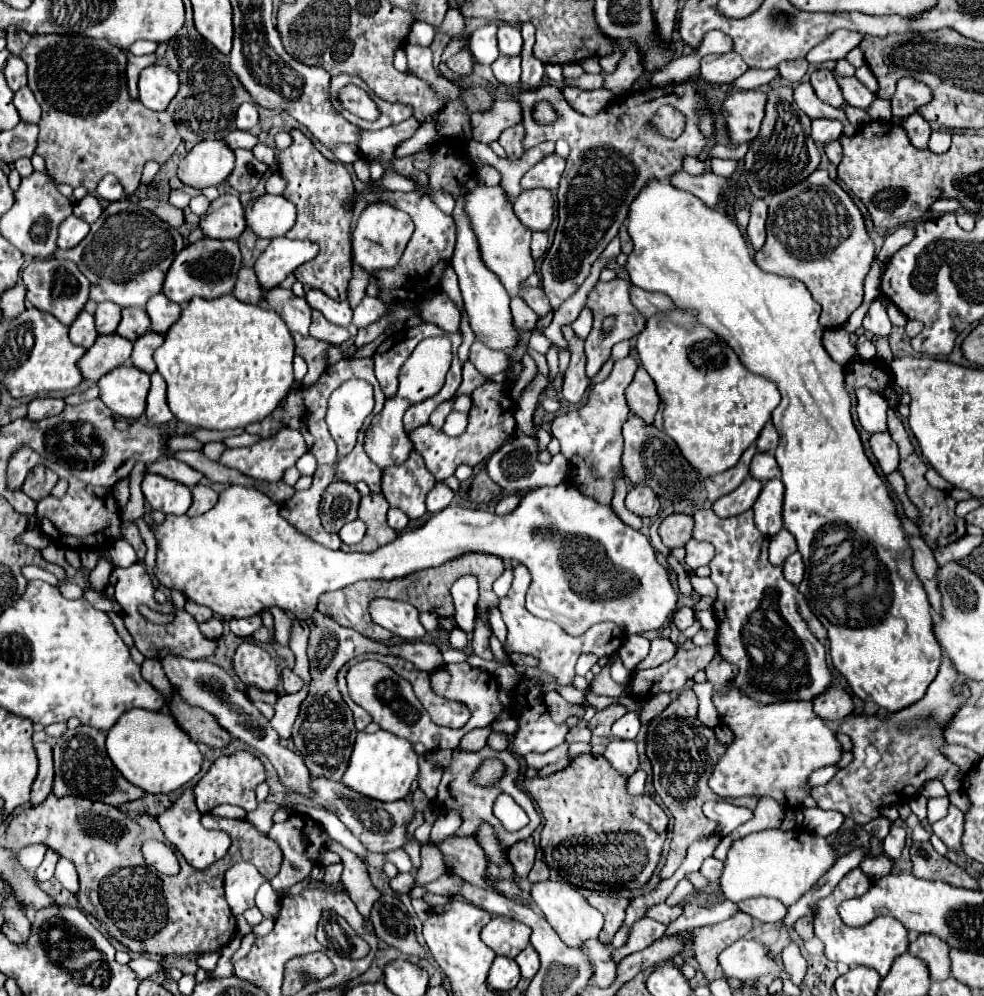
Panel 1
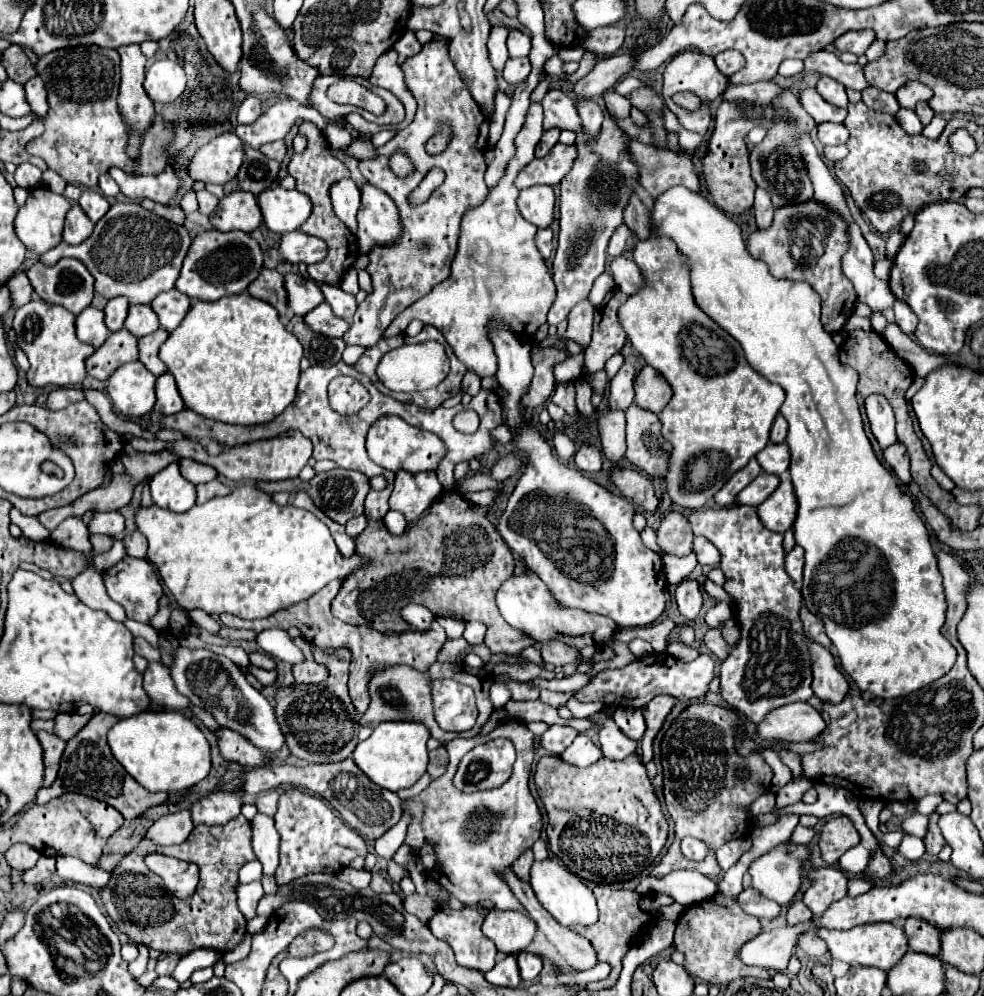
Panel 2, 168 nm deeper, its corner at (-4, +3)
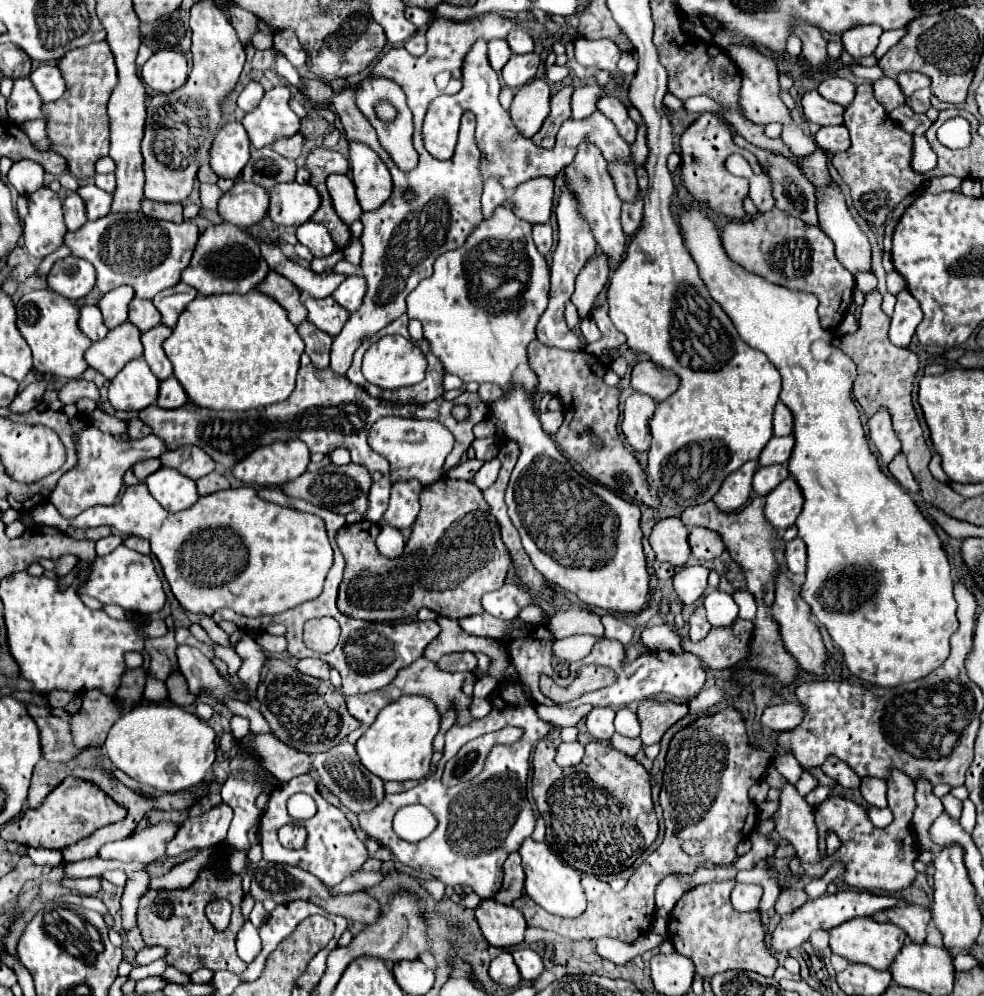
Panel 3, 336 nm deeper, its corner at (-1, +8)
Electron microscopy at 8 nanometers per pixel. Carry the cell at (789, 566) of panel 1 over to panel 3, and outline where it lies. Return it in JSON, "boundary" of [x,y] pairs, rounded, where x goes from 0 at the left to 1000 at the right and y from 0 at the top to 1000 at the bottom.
{"boundary":[[[808,539],[806,543],[802,543],[798,547],[798,567],[804,575],[816,577],[818,575],[818,563],[820,563],[818,545],[812,539]]]}

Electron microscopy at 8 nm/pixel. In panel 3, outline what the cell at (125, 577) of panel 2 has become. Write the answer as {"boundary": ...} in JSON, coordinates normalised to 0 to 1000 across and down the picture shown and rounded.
{"boundary":[[[121,547],[107,559],[101,559],[92,565],[92,579],[82,589],[82,595],[101,601],[103,605],[119,605],[129,613],[137,615],[155,615],[168,607],[168,595],[164,581],[158,575],[155,563],[151,557],[143,557],[127,547]]]}

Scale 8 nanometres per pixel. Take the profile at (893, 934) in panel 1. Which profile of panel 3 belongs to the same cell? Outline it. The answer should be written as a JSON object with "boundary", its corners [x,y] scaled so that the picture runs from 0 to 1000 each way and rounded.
{"boundary":[[[883,921],[865,923],[865,925],[857,927],[855,931],[847,931],[842,935],[842,949],[845,949],[847,957],[859,961],[865,967],[879,967],[879,969],[891,971],[891,973],[903,973],[903,969],[908,967],[908,963],[916,955],[920,943],[922,943],[920,935],[914,933],[912,929],[891,927]]]}

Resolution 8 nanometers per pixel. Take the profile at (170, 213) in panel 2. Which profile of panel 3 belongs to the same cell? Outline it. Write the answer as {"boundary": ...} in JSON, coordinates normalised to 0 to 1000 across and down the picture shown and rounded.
{"boundary":[[[145,200],[143,202],[143,212],[151,218],[158,218],[158,220],[168,220],[168,222],[176,222],[176,224],[186,224],[188,222],[184,204],[160,204],[160,202]]]}

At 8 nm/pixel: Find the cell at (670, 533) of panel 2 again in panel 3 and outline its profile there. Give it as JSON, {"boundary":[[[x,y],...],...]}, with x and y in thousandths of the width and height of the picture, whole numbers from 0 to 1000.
{"boundary":[[[678,519],[666,525],[660,545],[670,563],[678,563],[684,569],[694,569],[700,561],[700,533],[690,519]]]}

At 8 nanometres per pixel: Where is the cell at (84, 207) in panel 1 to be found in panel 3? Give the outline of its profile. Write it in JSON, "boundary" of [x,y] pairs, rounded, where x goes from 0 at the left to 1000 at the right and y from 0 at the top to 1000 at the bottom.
{"boundary":[[[86,184],[78,190],[80,198],[86,202],[88,218],[90,222],[97,222],[99,218],[107,218],[113,210],[113,196],[109,192],[99,190],[95,184]]]}

